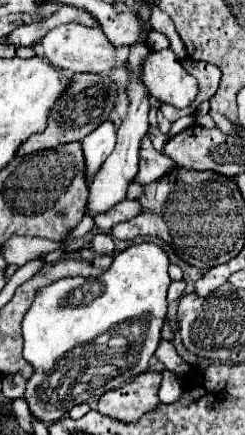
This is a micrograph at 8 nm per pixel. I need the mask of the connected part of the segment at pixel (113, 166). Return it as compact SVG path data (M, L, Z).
M138 41L130 45L130 55L128 55L128 69L130 69L130 83L126 87L130 105L128 105L128 113L122 119L122 125L116 131L116 147L110 153L110 157L104 161L102 169L98 171L98 175L94 177L94 181L90 183L90 199L88 199L88 213L94 217L98 213L108 211L112 205L116 205L118 201L122 201L126 197L126 189L130 185L130 181L134 179L136 171L138 171L138 149L140 149L140 139L146 135L148 131L148 111L150 111L150 95L146 85L142 83L142 61L150 55L150 47L146 45L146 41Z

